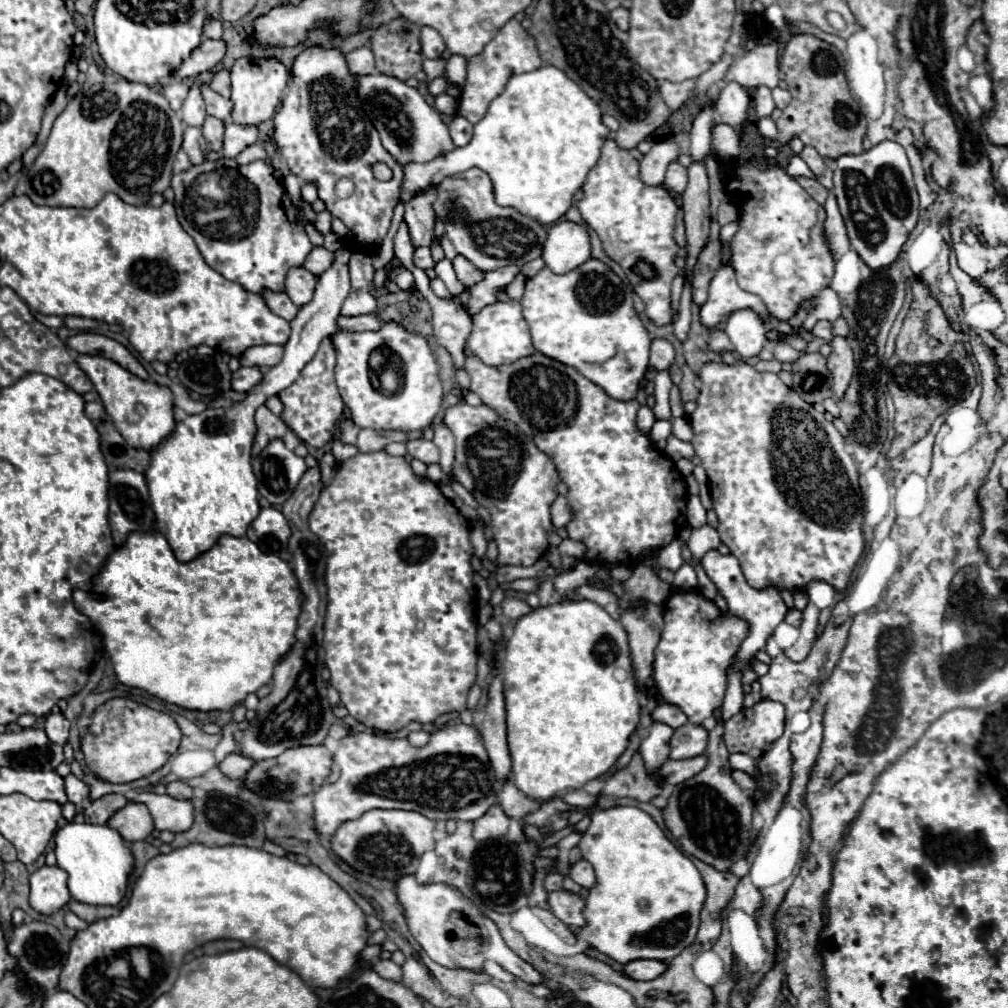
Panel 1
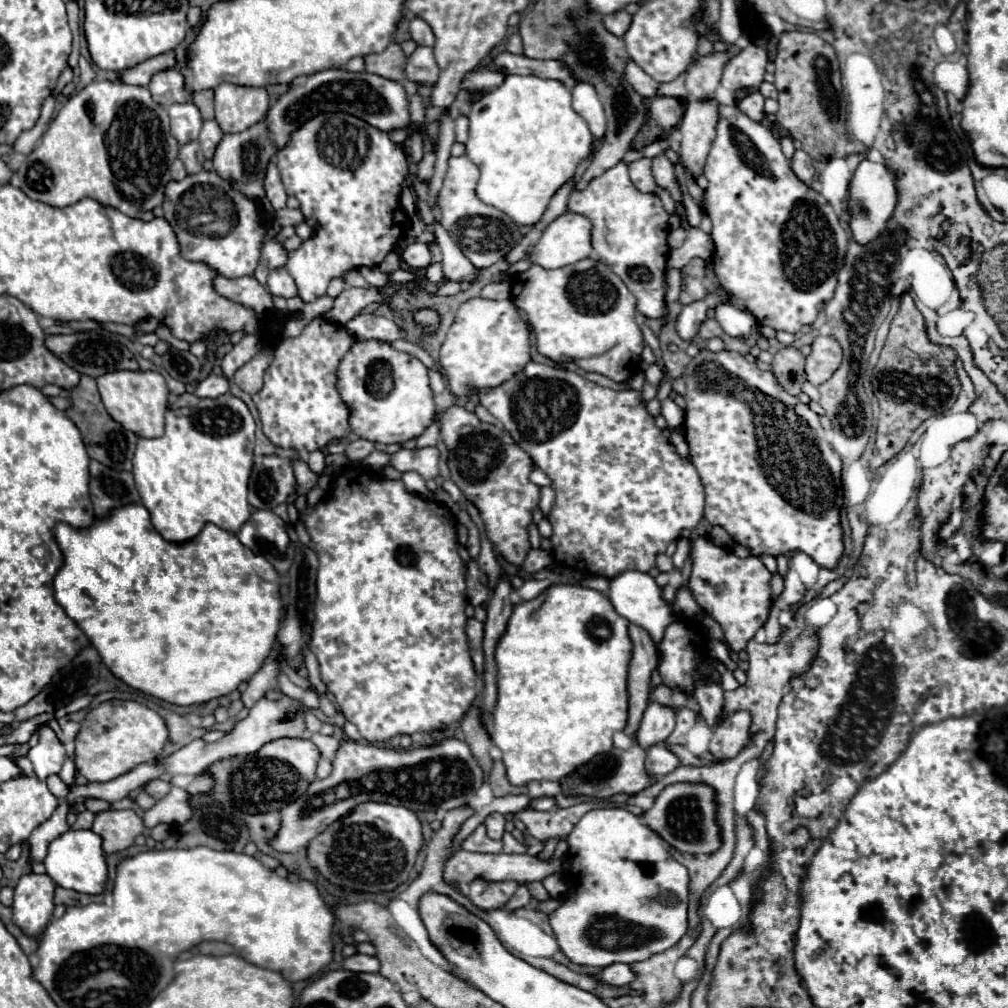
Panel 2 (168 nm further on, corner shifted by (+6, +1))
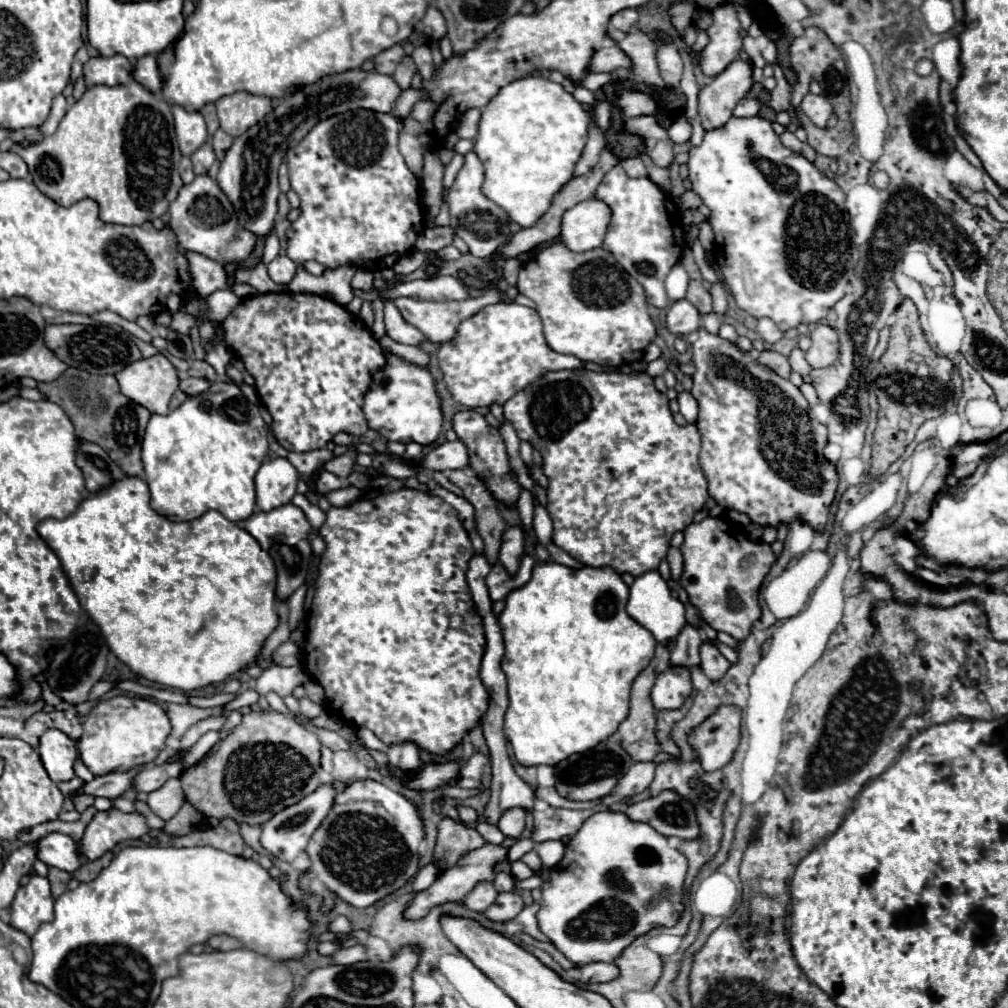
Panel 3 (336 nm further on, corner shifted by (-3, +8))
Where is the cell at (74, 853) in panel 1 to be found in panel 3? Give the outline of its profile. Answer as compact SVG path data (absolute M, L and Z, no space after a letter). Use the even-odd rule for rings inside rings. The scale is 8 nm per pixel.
M52 832L38 840L38 858L64 872L74 872L86 862L80 844L62 832Z

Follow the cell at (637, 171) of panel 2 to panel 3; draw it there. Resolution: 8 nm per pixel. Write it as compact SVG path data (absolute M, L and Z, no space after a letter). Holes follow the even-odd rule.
M626 158L626 160L622 160L622 168L632 178L644 178L644 176L648 176L646 166L644 166L644 162L640 158Z

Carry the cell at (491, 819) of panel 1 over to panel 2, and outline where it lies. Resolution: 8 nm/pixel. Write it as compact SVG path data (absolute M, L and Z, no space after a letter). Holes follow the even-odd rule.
M491 813L485 819L485 827L491 839L501 839L501 835L505 833L505 817L501 813Z

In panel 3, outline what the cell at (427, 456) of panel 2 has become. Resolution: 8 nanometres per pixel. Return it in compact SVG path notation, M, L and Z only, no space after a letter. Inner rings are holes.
M456 440L456 442L444 442L444 444L432 448L426 456L422 456L418 460L418 466L434 470L434 472L464 468L464 466L468 466L466 446L460 440Z

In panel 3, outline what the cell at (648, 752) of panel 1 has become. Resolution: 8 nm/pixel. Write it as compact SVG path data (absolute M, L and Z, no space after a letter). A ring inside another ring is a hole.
M668 668L658 676L650 694L656 710L678 710L690 696L690 672L686 668Z

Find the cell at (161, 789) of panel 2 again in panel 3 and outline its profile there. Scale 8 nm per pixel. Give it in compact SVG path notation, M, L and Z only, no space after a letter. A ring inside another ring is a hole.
M180 762L160 764L160 766L144 766L144 770L134 780L134 788L138 792L154 792L154 790L162 788L166 780L176 778L180 774L182 774Z

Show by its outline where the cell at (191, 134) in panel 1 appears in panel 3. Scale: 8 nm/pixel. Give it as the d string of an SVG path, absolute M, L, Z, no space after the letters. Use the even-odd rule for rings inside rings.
M204 142L190 158L192 158L192 164L194 164L194 174L206 174L208 168L210 168L210 166L214 164L214 160L216 160L210 142Z

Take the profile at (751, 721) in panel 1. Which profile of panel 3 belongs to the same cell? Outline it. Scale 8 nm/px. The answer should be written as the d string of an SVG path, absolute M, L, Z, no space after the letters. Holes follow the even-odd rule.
M720 706L690 736L698 760L706 772L724 768L740 744L742 710L738 706Z

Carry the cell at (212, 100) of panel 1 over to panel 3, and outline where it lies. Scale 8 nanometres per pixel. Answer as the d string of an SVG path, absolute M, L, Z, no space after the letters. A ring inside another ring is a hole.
M144 56L136 60L134 80L146 86L150 92L162 92L162 72L158 70L158 56Z

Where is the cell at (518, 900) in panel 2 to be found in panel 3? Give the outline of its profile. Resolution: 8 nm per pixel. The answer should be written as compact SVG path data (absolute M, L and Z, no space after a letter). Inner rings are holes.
M506 892L506 894L498 894L498 898L494 900L494 904L486 910L486 916L490 920L508 922L508 920L516 918L522 908L524 908L522 896L516 894L516 892Z

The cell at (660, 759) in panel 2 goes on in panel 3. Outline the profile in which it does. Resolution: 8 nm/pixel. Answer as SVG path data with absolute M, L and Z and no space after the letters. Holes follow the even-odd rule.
M636 762L630 768L630 772L618 782L612 794L636 796L644 792L650 786L650 782L654 780L654 770L656 770L656 762Z

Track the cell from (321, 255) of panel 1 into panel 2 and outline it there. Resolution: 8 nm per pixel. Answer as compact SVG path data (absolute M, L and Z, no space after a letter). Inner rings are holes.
M275 239L267 241L263 245L261 257L259 257L259 265L255 269L255 279L261 285L265 285L265 279L269 275L269 271L273 271L277 267L283 267L285 265L285 257L287 257L287 251L281 247L281 243L277 243Z

